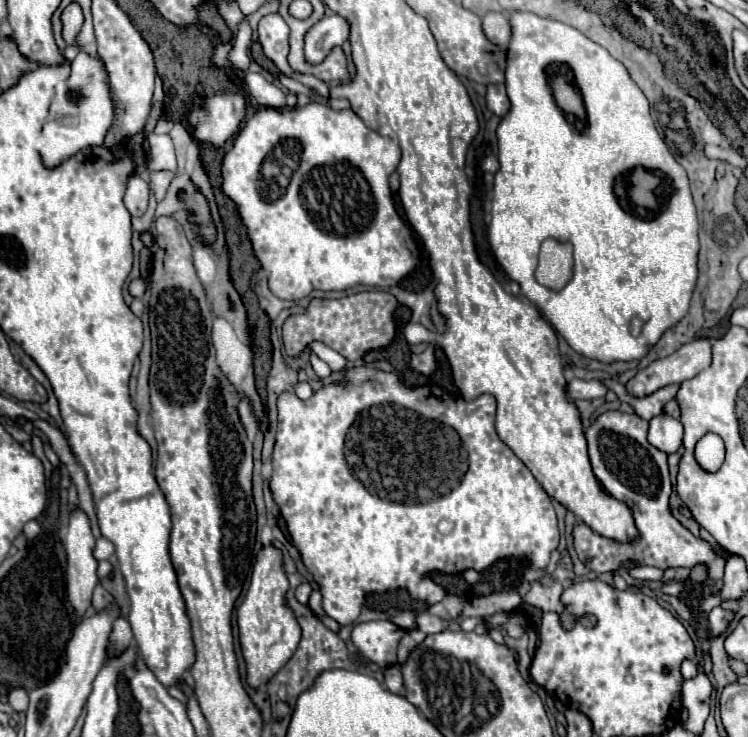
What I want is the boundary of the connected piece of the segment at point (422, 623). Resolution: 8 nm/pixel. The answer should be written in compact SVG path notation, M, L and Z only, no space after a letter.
M428 611L420 613L416 621L418 621L418 627L420 627L424 633L440 633L440 631L444 631L444 629L450 625L448 619L434 617L434 615L430 615Z

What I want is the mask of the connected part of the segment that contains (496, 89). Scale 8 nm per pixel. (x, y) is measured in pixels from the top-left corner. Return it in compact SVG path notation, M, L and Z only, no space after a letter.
M490 83L488 85L488 91L486 91L486 107L496 113L498 117L506 115L508 109L510 109L510 101L506 97L506 89L504 85L496 85L496 83Z

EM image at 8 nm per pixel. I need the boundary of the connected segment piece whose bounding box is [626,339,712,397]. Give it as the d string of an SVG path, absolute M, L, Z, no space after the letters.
M694 339L682 345L676 353L652 361L646 369L640 369L628 383L626 391L632 397L646 397L670 383L682 383L706 369L712 361L710 341Z

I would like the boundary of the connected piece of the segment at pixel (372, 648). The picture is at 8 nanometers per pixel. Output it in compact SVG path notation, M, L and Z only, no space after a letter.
M390 621L360 623L352 631L352 643L358 651L382 669L396 663L396 649L404 631Z

